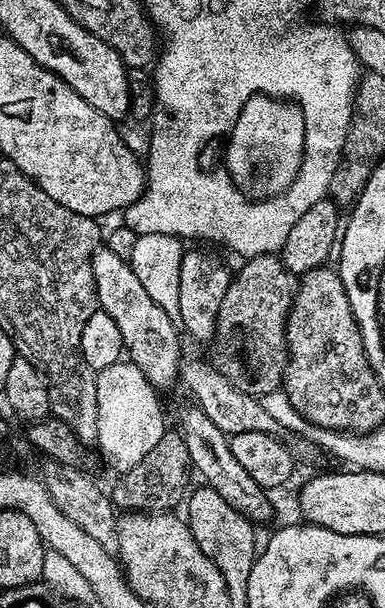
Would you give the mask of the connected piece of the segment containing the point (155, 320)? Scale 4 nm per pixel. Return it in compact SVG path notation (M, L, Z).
M101 247L92 255L92 274L96 280L96 299L99 308L114 319L118 326L119 333L122 334L122 343L127 360L146 375L146 379L158 391L165 391L172 384L177 384L180 376L180 337L181 330L177 322L142 287L138 275L134 275L131 264L124 261L112 249Z

